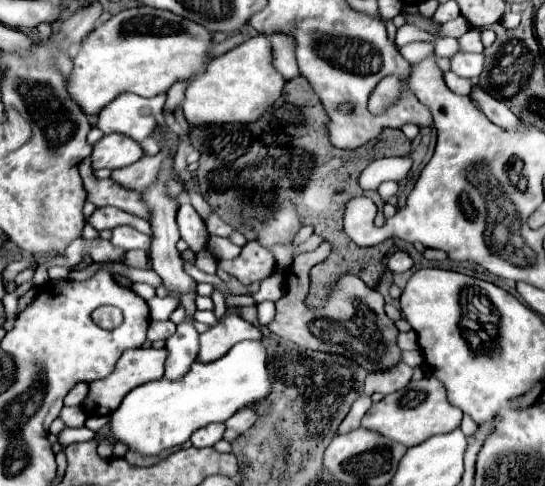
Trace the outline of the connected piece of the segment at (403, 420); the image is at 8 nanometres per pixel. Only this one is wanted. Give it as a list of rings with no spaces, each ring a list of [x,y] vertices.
[[[425,376],[417,382],[411,380],[405,388],[387,394],[381,402],[373,404],[369,412],[363,416],[361,426],[367,430],[375,430],[377,434],[383,434],[389,440],[411,448],[425,442],[431,436],[455,430],[461,424],[461,418],[463,412],[447,400],[445,386],[435,376]]]

